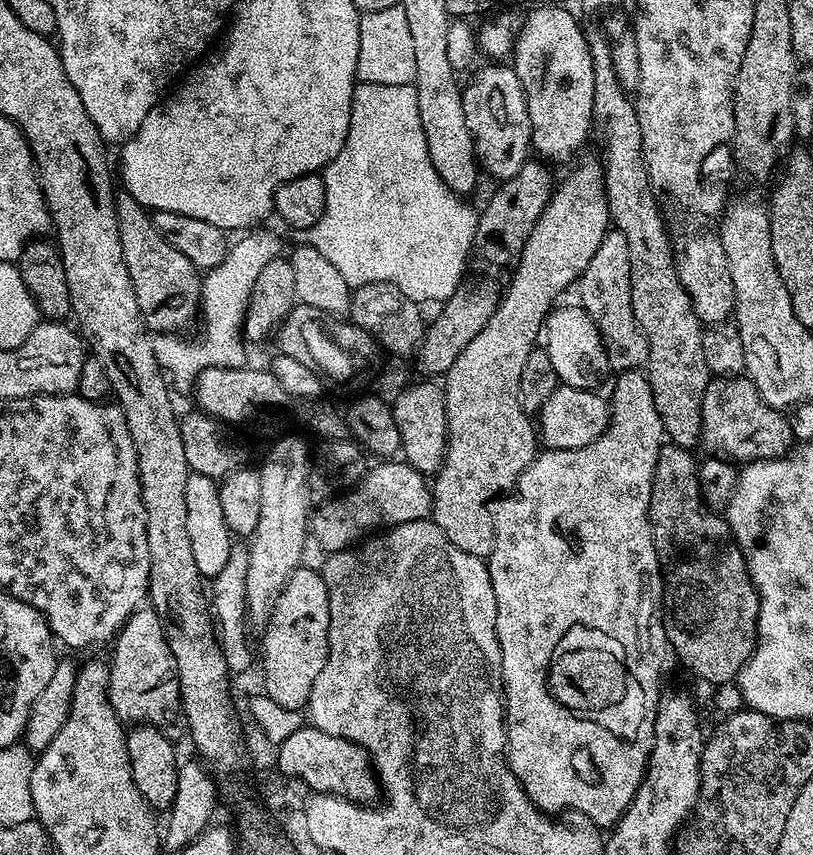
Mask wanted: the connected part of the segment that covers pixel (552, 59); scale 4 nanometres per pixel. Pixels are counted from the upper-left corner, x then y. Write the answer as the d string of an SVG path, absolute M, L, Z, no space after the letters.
M536 8L528 17L523 17L510 64L516 70L526 98L532 130L531 147L550 162L568 159L585 142L594 122L594 62L590 58L585 29L580 29L579 22L564 8Z

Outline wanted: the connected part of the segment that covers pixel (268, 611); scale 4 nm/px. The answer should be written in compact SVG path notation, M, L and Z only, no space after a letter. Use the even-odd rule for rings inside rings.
M284 436L264 456L264 465L258 471L262 478L262 507L258 514L258 526L247 545L249 569L246 575L246 602L248 603L247 619L263 626L272 617L274 606L294 570L301 567L304 556L304 543L310 540L310 456L308 444L300 436Z

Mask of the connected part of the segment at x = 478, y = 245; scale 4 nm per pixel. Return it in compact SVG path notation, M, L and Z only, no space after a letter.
M536 158L525 160L522 170L518 170L518 174L514 174L514 178L505 180L499 185L500 189L489 198L484 212L482 208L476 221L476 237L474 238L472 247L475 255L480 255L486 263L508 264L508 266L512 266L520 259L522 250L526 246L526 238L530 238L530 230L534 230L534 226L538 222L542 210L546 210L548 199L552 197L554 191L552 172L547 167L549 167L547 163L541 162Z

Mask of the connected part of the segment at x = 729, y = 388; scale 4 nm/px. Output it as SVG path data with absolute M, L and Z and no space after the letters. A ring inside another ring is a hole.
M747 375L716 376L709 379L702 398L700 444L713 457L733 462L773 460L792 451L792 422L781 409L771 408L760 397Z

